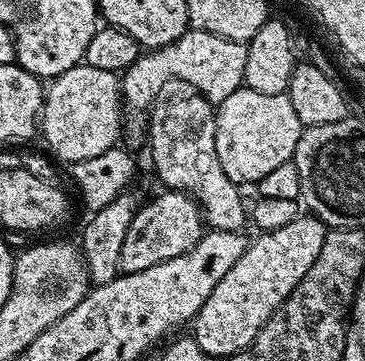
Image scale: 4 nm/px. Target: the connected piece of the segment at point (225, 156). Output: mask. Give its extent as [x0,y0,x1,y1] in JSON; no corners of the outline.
[214,88,304,184]

